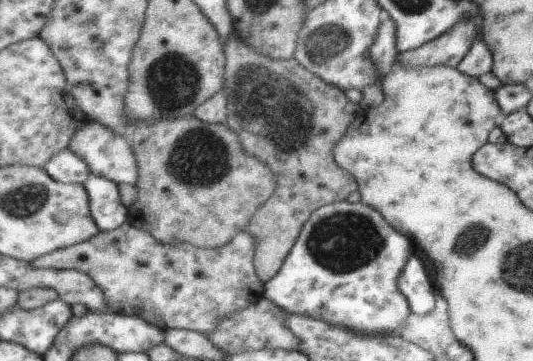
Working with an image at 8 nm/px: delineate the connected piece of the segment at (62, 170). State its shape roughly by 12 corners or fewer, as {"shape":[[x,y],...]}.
{"shape":[[72,148],[60,151],[45,166],[54,179],[86,185],[88,161]]}

